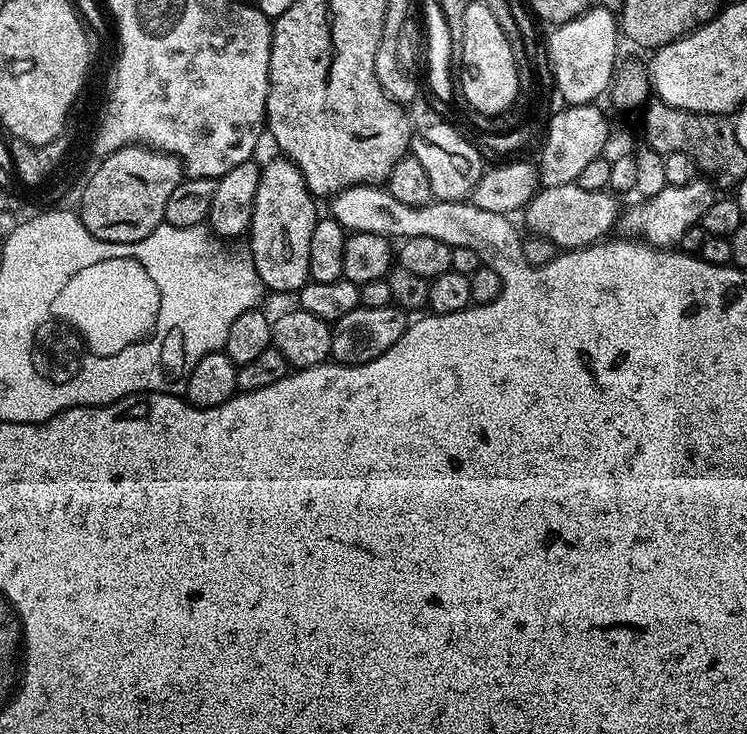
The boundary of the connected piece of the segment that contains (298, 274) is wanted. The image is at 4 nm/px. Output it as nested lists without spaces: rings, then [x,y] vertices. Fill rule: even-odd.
[[[279,158],[260,169],[258,194],[254,196],[252,215],[252,265],[258,270],[260,283],[271,292],[299,293],[310,277],[310,234],[318,219],[317,201],[306,186],[298,166],[292,160]]]

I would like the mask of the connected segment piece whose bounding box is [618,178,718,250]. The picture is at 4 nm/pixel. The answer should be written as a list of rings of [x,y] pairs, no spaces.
[[[698,178],[694,182],[686,182],[686,186],[667,186],[658,194],[648,199],[641,199],[640,204],[632,204],[621,211],[618,228],[628,238],[639,238],[645,244],[655,244],[665,250],[679,245],[682,234],[695,224],[700,223],[702,214],[710,207],[710,202],[718,199],[718,192],[712,189],[713,181]]]

